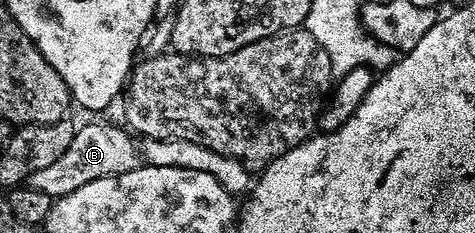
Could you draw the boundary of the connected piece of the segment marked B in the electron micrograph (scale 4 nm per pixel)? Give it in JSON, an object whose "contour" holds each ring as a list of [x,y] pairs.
{"contour":[[[88,124],[85,128],[77,127],[66,154],[62,154],[62,158],[56,159],[52,165],[45,166],[42,170],[34,170],[34,174],[30,174],[27,178],[27,187],[42,190],[42,194],[59,198],[78,190],[78,186],[86,186],[86,182],[126,174],[140,167],[141,145],[131,131],[121,128],[114,128],[110,124]]]}

